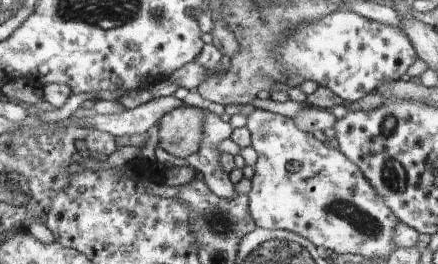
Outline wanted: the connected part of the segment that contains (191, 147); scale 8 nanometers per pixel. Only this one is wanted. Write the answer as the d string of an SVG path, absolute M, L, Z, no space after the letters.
M182 103L159 120L158 146L173 157L187 159L201 150L205 138L205 110Z

